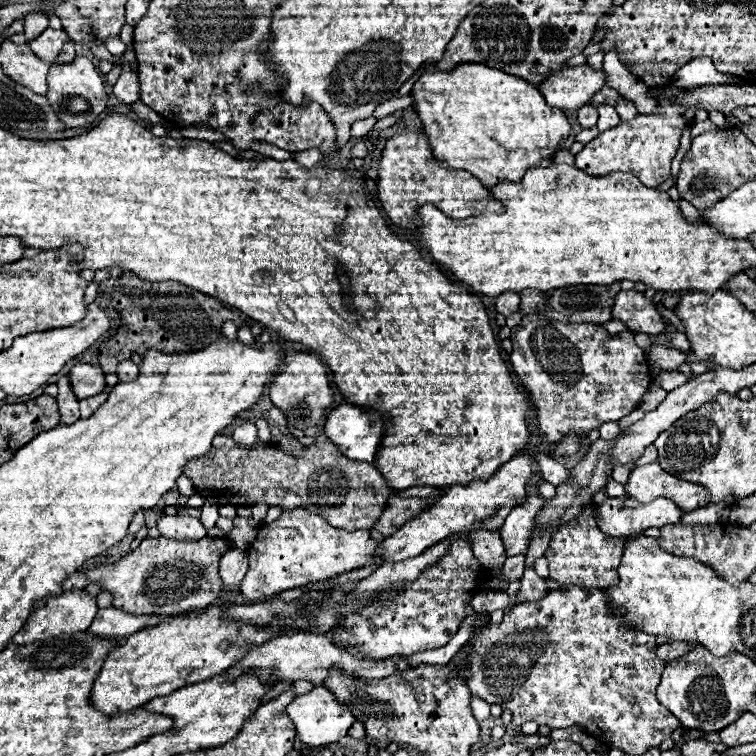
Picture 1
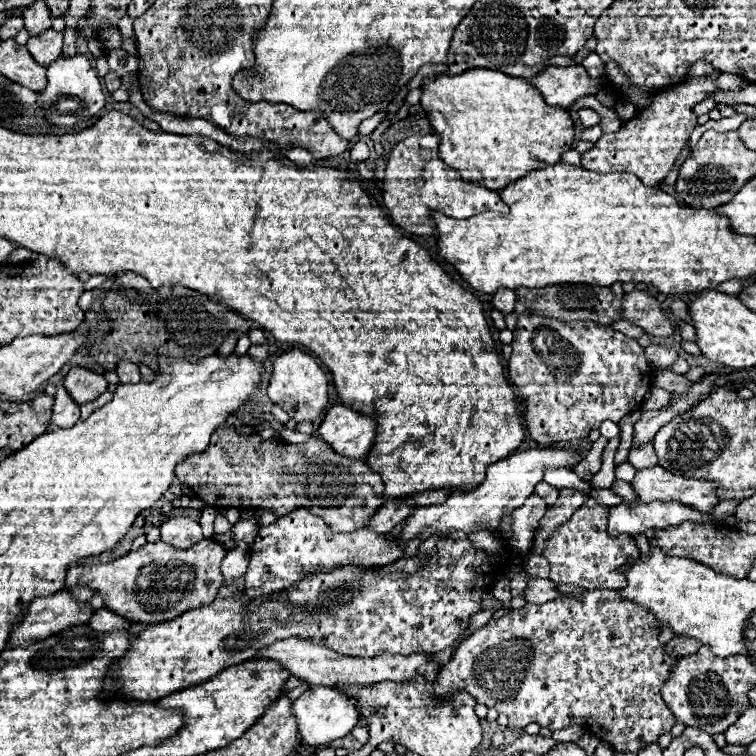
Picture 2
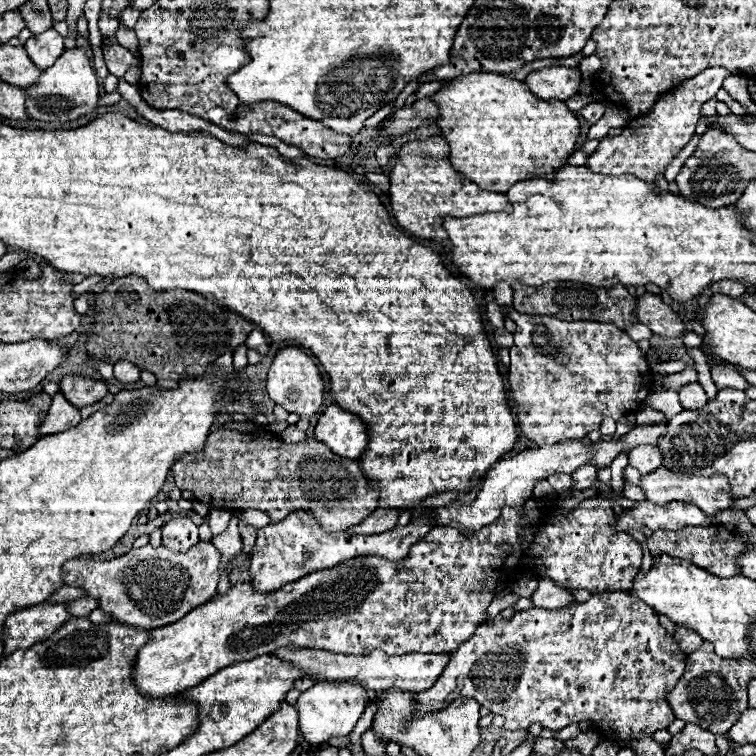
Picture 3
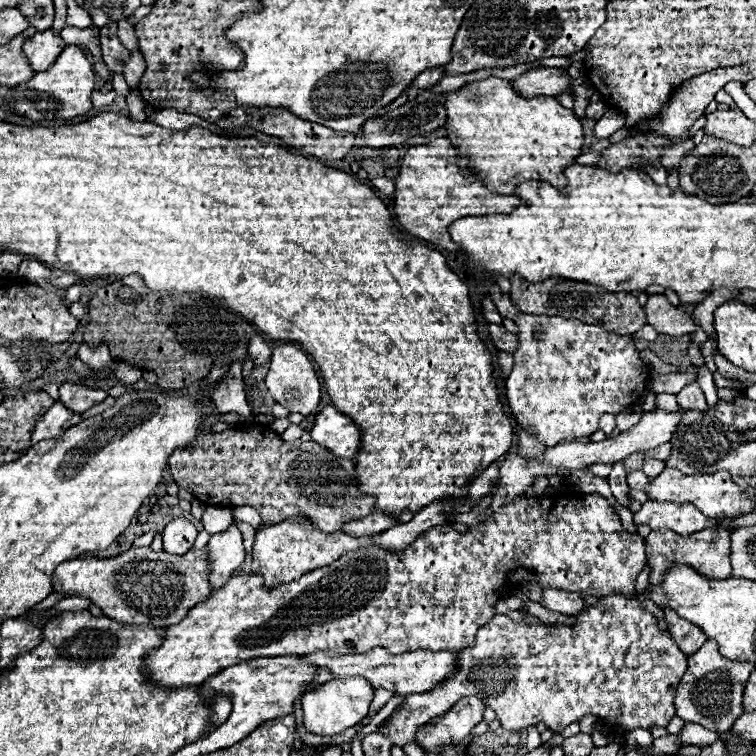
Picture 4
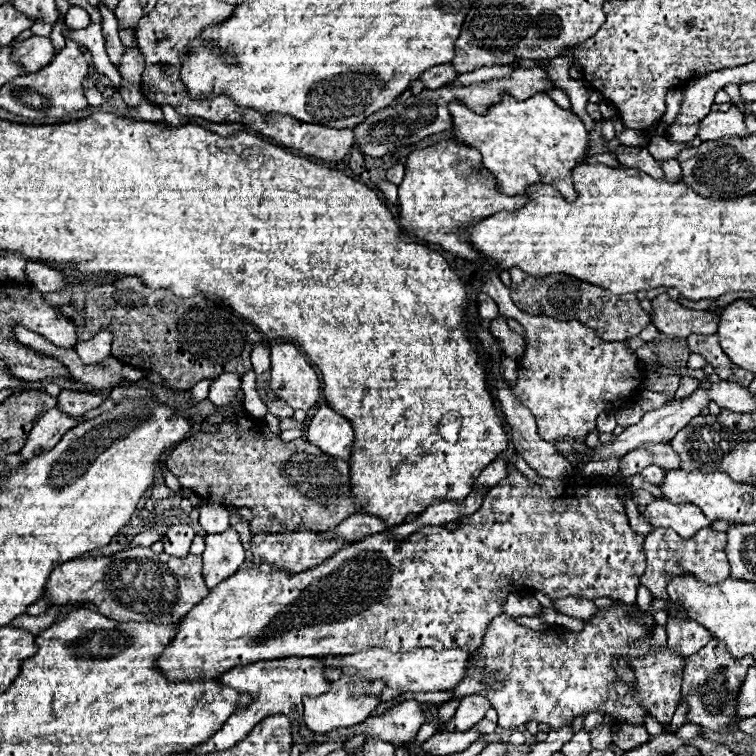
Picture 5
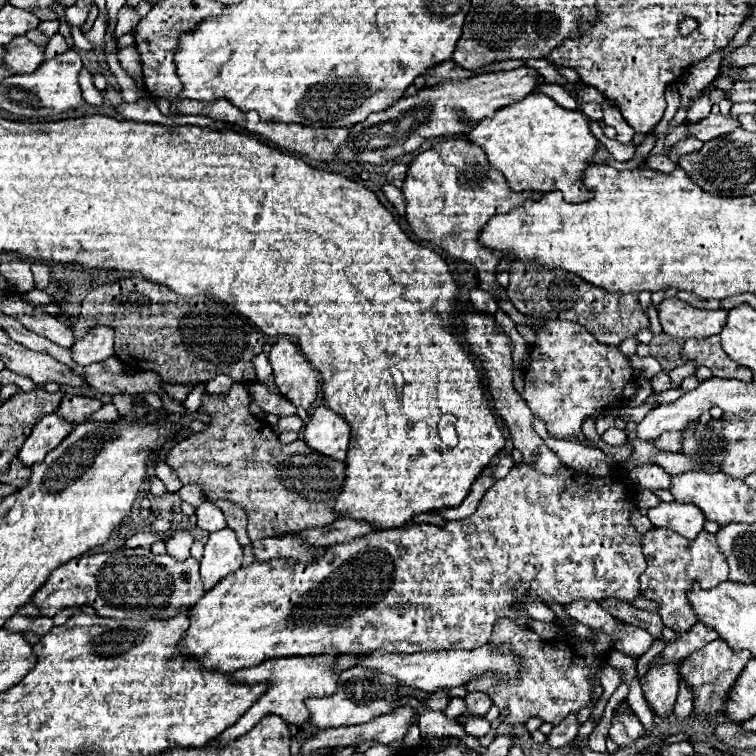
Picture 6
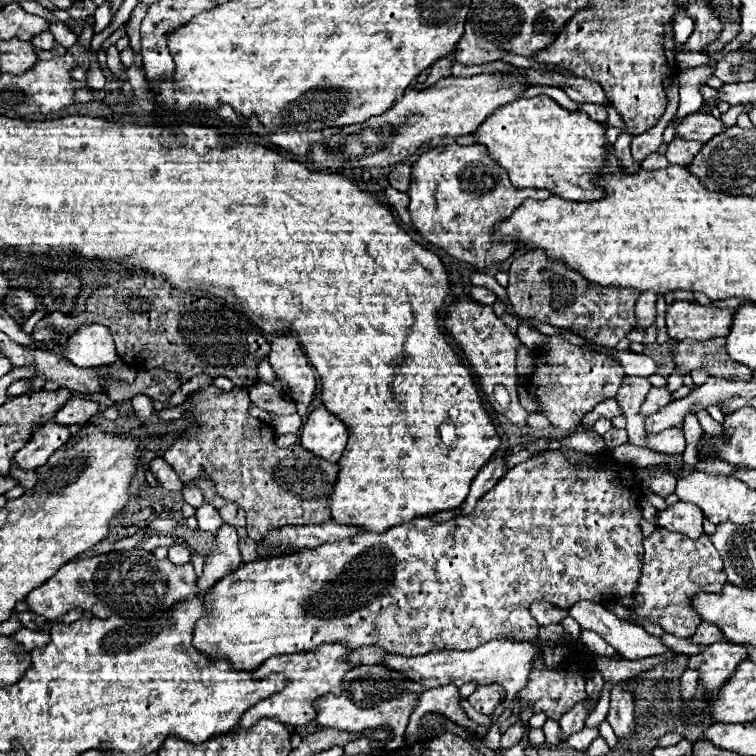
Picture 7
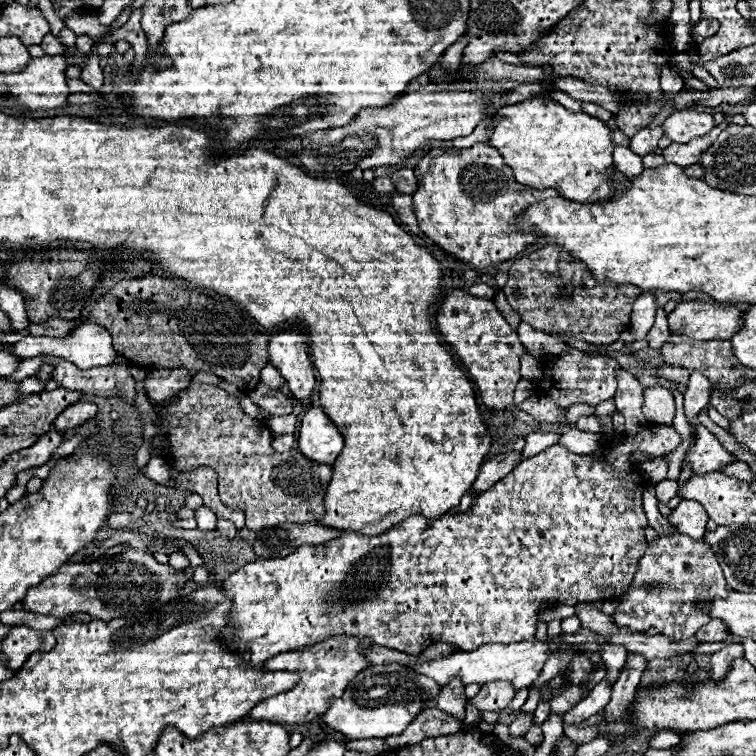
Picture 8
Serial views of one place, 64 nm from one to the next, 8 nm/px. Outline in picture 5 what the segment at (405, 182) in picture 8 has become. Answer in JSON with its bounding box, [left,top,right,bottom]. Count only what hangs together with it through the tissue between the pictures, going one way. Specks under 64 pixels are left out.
[386,164,404,186]

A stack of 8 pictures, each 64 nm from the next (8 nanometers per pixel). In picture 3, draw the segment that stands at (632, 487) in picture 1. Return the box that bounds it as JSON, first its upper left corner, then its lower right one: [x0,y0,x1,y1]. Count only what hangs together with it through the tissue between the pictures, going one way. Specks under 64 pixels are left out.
[642,468,736,516]

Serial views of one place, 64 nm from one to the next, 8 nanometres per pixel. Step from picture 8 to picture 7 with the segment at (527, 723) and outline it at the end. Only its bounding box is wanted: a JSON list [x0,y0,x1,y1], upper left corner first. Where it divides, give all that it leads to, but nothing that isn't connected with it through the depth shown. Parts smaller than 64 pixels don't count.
[500,722,528,754]

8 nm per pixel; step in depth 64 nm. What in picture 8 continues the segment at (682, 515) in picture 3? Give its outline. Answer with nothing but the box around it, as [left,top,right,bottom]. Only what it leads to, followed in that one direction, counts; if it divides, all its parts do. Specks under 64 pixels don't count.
[668,500,708,540]

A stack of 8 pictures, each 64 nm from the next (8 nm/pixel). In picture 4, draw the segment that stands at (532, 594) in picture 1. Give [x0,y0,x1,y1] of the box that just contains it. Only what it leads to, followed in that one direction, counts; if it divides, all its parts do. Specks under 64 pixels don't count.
[542,588,588,616]

